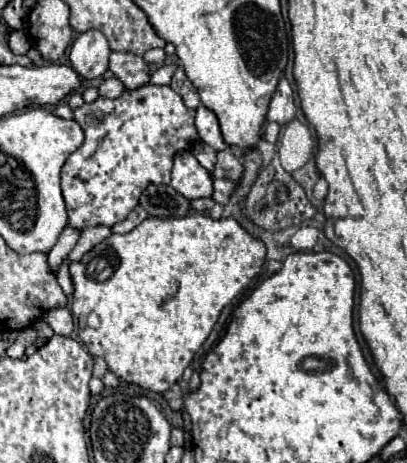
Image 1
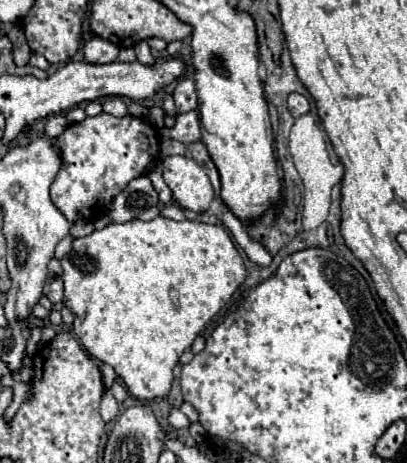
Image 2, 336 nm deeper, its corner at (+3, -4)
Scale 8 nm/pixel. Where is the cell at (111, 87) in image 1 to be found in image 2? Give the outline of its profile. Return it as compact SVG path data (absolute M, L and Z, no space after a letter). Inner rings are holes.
M113 96L113 98L107 98L103 102L103 112L113 114L113 116L125 116L127 114L127 104L121 98Z

